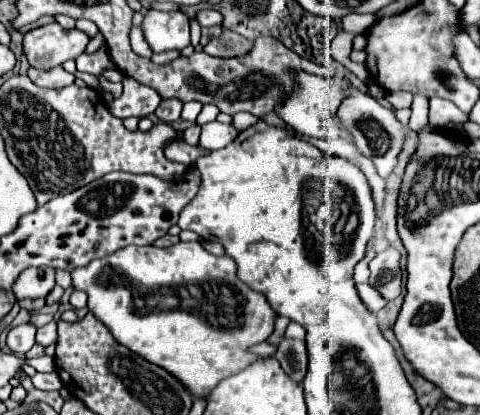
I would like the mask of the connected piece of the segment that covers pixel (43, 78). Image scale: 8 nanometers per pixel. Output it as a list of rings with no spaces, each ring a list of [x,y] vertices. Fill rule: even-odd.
[[[61,66],[53,68],[53,70],[35,70],[35,68],[29,68],[27,76],[31,78],[33,84],[45,86],[45,88],[63,88],[63,86],[69,86],[69,84],[75,82],[75,76],[65,72]]]

